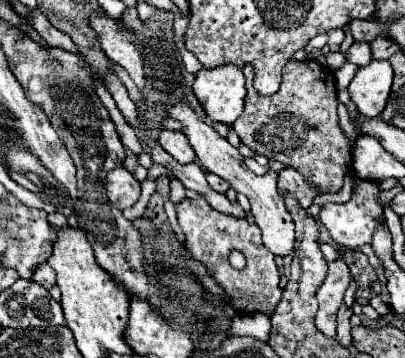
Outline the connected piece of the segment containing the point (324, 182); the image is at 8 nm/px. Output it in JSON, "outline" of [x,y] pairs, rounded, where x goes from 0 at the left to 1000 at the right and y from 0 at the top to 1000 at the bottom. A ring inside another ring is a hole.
{"outline":[[[711,168],[691,251],[672,268],[642,268],[627,251],[622,179],[607,179],[598,201],[612,263],[602,313],[573,346],[598,402],[662,436],[667,447],[736,475],[785,536],[835,536],[849,514],[849,486],[869,458],[869,391],[840,358],[840,330],[830,313],[830,229],[815,190],[800,190],[780,168]]]}

